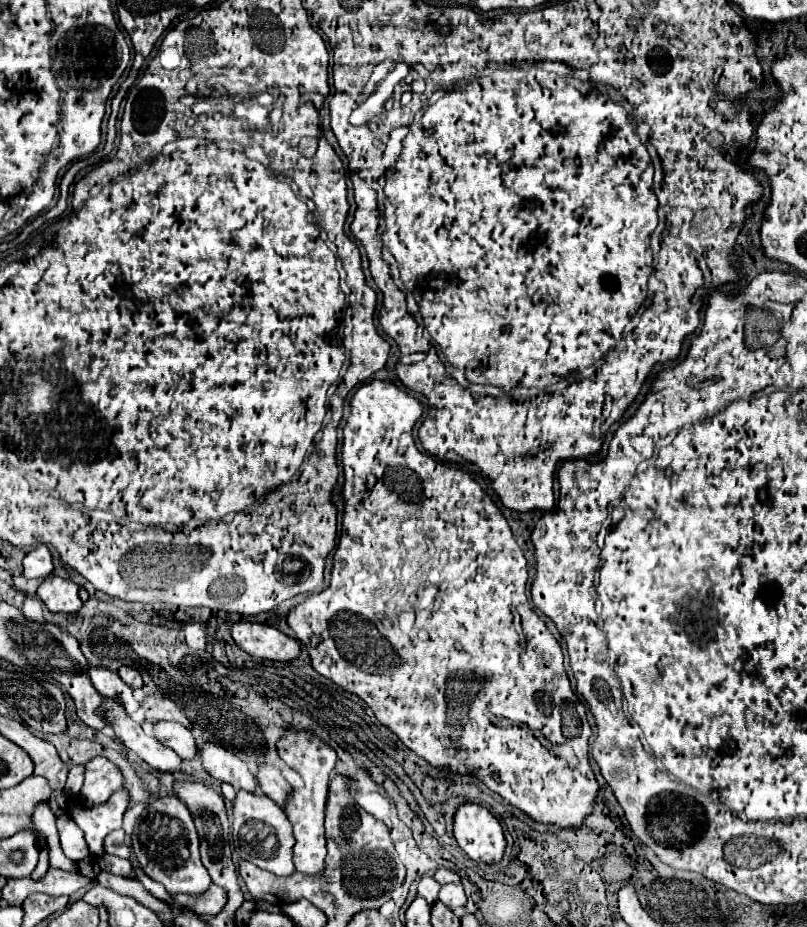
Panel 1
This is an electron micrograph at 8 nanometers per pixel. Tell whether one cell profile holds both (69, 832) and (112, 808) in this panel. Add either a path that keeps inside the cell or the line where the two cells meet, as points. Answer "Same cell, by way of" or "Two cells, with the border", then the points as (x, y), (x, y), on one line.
Two cells, with the border (66, 813), (76, 823), (76, 826), (83, 830), (84, 838), (86, 839), (90, 851), (90, 857)

